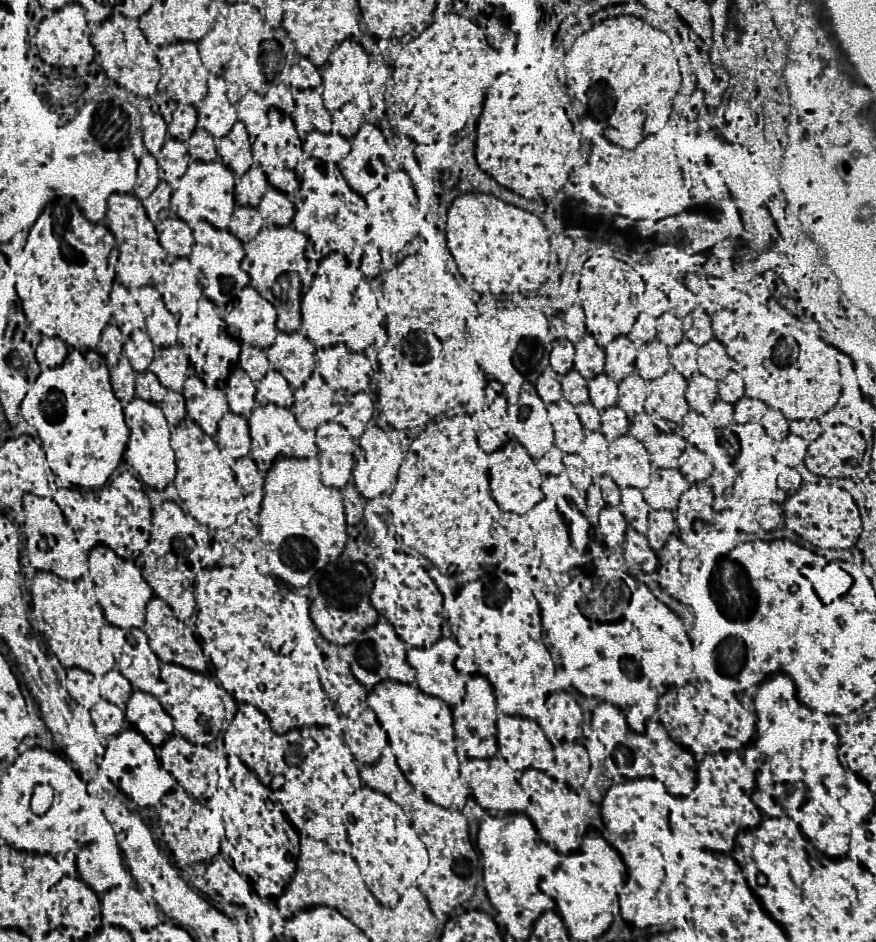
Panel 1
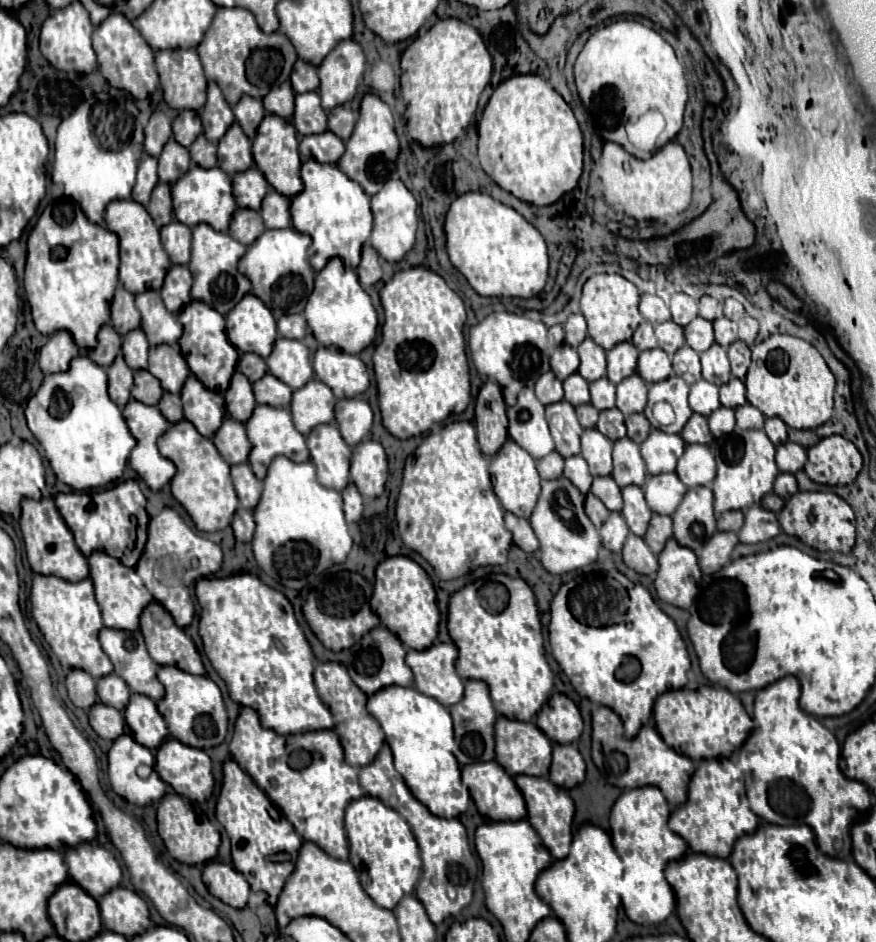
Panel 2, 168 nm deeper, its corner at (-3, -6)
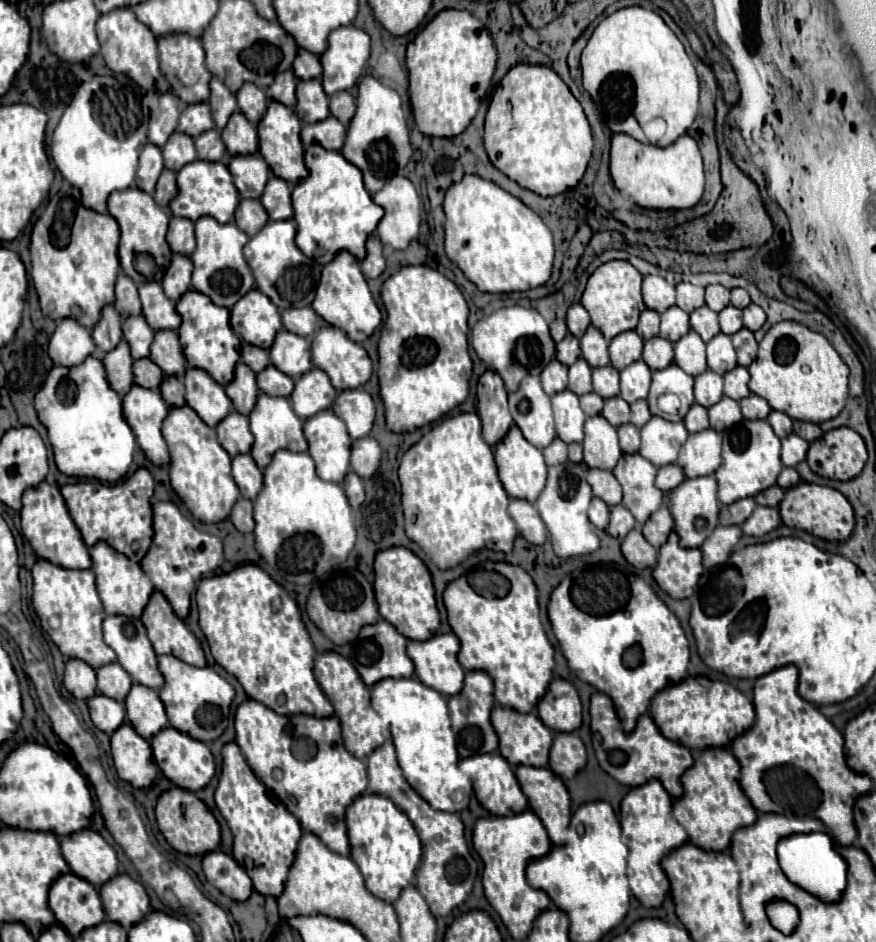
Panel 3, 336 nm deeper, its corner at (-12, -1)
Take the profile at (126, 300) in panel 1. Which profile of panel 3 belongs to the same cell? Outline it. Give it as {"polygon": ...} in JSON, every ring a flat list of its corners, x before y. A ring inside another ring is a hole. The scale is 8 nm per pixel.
{"polygon":[[123,273,117,277,117,283,115,283,115,309,123,319,143,313,137,285,131,281,131,277]]}

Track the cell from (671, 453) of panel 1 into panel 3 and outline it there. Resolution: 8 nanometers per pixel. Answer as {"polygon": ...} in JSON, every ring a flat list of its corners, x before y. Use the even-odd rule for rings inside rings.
{"polygon":[[653,417,641,429,641,449,639,453,651,461,655,467,671,465,677,461,679,449,683,441,687,441,689,433,681,421,673,423,663,417]]}

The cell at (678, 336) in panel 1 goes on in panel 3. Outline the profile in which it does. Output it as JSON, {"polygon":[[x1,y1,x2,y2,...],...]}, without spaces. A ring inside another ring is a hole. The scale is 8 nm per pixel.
{"polygon":[[671,307,665,313,661,313,661,337,677,343,683,335,687,335,691,331,691,323,689,323,689,315,683,313,679,307]]}

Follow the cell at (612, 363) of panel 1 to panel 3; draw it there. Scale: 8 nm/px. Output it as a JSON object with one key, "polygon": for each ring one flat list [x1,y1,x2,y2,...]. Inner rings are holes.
{"polygon":[[635,331,621,333,619,337,611,339,611,343,609,343,611,365,617,371,623,371,625,367,629,367,631,363,641,359,641,351,643,351,643,339]]}

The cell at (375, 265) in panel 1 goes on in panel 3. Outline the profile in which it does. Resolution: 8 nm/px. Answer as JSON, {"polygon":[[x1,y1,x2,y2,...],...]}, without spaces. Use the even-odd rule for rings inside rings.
{"polygon":[[371,235,367,241,367,257,361,261,361,269,369,279,375,279,385,271,383,245,381,245,377,235]]}

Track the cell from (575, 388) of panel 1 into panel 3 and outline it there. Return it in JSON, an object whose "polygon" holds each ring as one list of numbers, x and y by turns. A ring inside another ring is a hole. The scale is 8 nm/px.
{"polygon":[[583,357,569,367,569,391,575,395,585,395,593,391,593,381,591,381,591,367]]}

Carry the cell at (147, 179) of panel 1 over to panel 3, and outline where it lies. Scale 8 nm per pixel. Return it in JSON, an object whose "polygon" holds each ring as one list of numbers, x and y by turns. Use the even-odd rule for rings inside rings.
{"polygon":[[147,143,143,153,139,155,139,169,137,169,137,181,135,183,141,191,153,195,161,173,163,173,161,149,153,143]]}

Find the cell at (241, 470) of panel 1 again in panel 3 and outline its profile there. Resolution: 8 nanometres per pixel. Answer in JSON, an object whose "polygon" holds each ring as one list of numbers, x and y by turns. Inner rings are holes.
{"polygon":[[239,455,233,459,233,479,241,495,251,501,255,501,255,497,263,489,263,473,255,465,251,455]]}

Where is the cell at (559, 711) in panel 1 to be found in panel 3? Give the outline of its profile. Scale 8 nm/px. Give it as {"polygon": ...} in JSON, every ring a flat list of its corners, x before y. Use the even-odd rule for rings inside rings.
{"polygon":[[559,677,551,681,547,695,537,705,537,713,553,733,571,733,583,723,577,689]]}

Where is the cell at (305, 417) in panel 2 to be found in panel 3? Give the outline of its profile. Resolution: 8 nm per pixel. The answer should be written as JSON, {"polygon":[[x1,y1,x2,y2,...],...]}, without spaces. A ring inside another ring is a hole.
{"polygon":[[311,369,295,381,295,391,291,393,291,405,299,419,309,419,319,411,331,409,337,391,333,389,327,373,321,369]]}

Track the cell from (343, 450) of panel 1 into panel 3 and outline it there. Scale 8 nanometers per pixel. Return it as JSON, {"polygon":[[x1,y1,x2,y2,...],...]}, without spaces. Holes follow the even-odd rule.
{"polygon":[[331,409,327,413,317,413,303,423,303,431,309,443,309,453,315,457,315,465,319,469,319,477,325,481,343,483,349,473,351,459,351,437,335,417]]}

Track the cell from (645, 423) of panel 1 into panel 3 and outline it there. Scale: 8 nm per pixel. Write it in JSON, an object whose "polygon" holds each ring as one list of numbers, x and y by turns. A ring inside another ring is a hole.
{"polygon":[[645,399,631,403,631,423,635,427,641,429,649,419,651,419,651,411,649,411,649,405]]}

